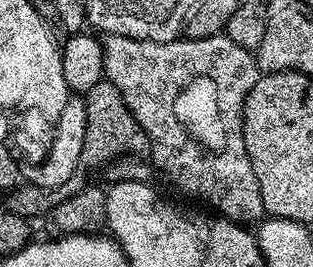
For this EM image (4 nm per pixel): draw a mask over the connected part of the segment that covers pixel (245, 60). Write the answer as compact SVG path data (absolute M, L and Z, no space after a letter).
M225 33L214 35L213 37L201 37L200 39L189 39L180 37L169 41L168 43L158 43L157 41L145 41L144 39L126 39L120 35L107 35L102 40L103 56L105 65L103 74L121 93L125 105L129 105L129 111L145 129L148 140L151 144L149 147L149 159L152 164L163 175L168 175L181 190L187 195L199 195L203 203L208 203L222 218L230 219L231 222L240 225L258 224L264 218L263 202L261 201L261 189L257 185L257 173L253 173L253 161L249 161L249 153L245 153L245 133L243 132L243 106L253 89L253 85L260 77L259 64L256 63L254 54L248 48L237 45Z

